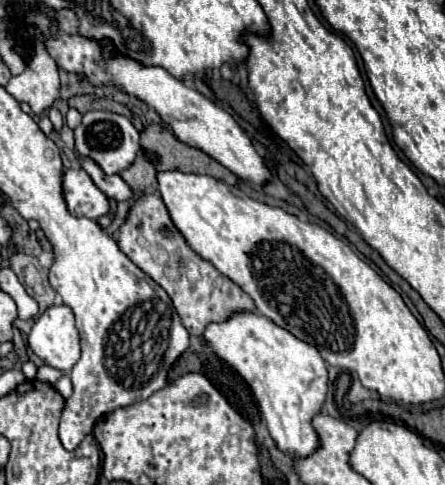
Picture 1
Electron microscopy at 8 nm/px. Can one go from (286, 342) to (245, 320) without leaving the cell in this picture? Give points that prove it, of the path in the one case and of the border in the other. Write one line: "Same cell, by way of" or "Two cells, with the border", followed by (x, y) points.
Same cell, by way of (284, 351)

